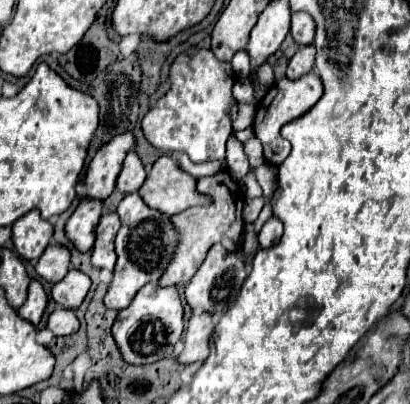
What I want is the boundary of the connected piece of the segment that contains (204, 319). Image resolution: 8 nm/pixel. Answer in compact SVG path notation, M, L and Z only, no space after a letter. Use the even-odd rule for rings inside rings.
M194 314L184 330L184 350L178 354L178 364L204 362L208 354L208 338L214 330L210 314Z

